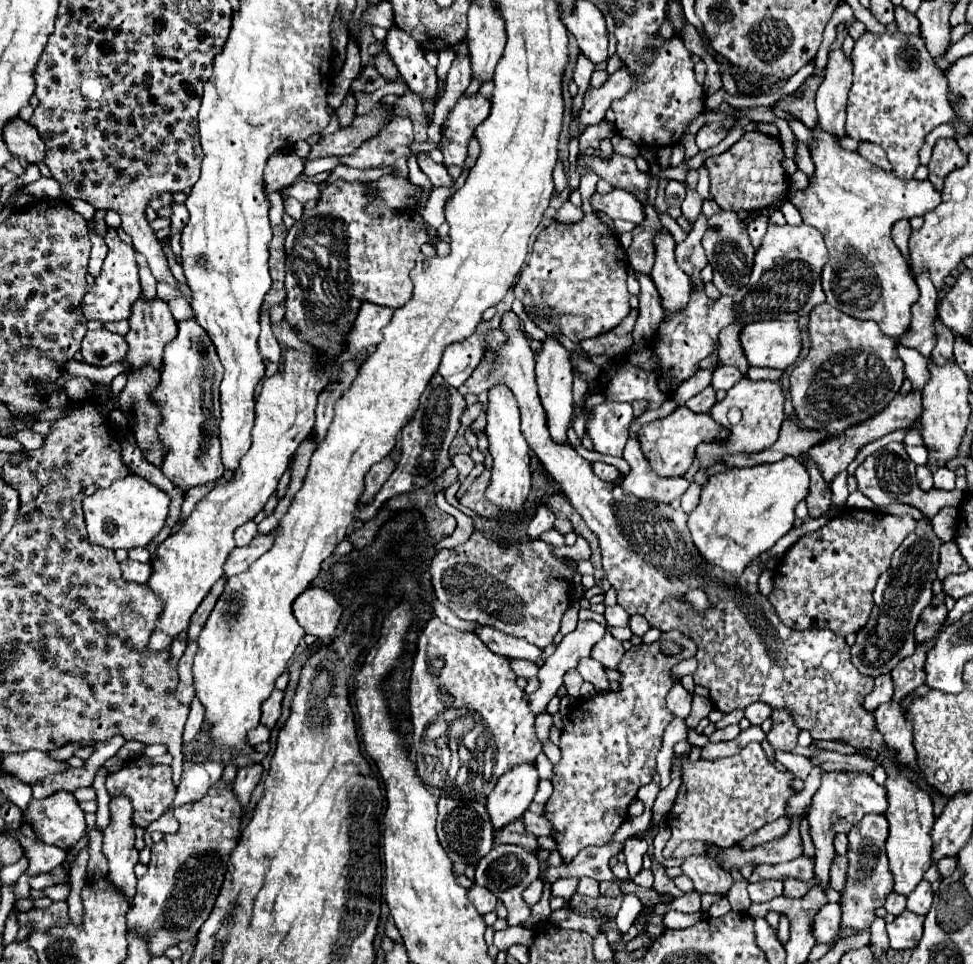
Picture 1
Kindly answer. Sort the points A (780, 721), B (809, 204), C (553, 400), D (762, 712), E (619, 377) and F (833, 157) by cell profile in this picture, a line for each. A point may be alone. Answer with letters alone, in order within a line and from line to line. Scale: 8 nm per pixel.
A
B F
C
D
E

